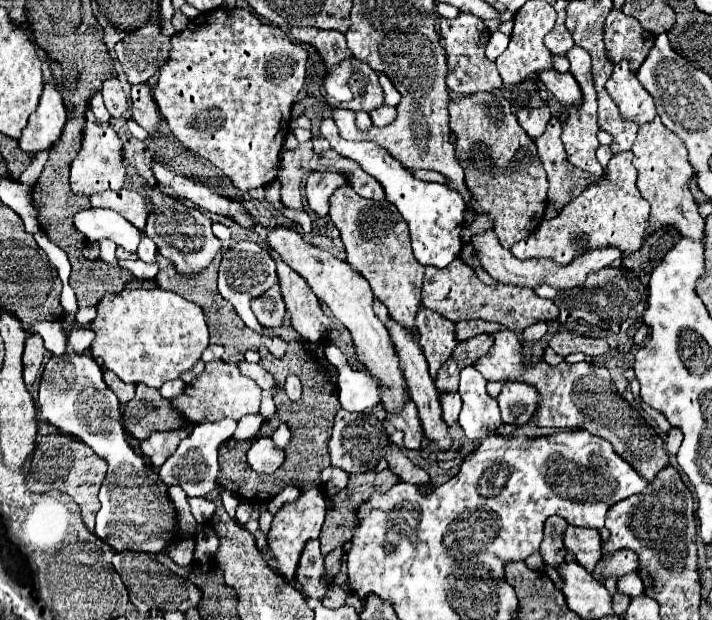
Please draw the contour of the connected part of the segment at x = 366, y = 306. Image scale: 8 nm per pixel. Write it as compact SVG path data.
M285 225L267 227L267 243L273 251L277 251L281 255L281 259L291 269L301 273L301 277L305 277L305 281L309 281L309 287L331 309L333 317L337 317L351 331L357 359L367 367L371 377L375 377L375 381L379 381L387 389L395 391L393 397L385 397L385 391L381 393L381 403L383 403L385 411L401 409L401 393L405 391L403 373L399 369L399 359L391 345L389 333L373 311L373 291L371 291L369 283L365 281L365 277L355 273L347 261L333 257L329 251L323 251L323 249L307 243L293 227L285 227Z

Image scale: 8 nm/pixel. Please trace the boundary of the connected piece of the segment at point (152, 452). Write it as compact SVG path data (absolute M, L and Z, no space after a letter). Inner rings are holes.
M190 427L189 429L153 433L149 439L141 441L141 453L151 461L151 465L161 467L167 461L167 457L177 451L179 441L187 437L191 431Z

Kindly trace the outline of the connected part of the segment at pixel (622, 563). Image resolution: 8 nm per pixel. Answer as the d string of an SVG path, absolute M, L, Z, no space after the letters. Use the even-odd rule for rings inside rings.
M619 549L615 553L603 555L599 559L599 565L593 571L593 577L601 579L605 587L611 591L611 596L615 594L616 583L619 577L629 575L639 571L639 557L631 549Z

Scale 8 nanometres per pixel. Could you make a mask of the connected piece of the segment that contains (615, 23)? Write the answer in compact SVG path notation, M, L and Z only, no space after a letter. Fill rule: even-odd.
M613 9L605 23L605 47L609 59L619 63L627 59L631 69L637 71L641 61L645 61L649 49L653 47L655 35L641 27L639 21L633 21L631 15L625 15L621 9Z

